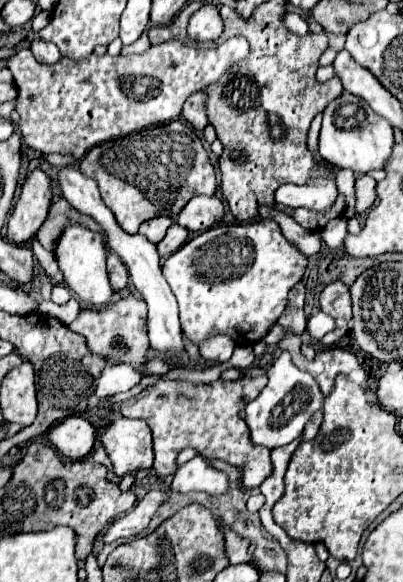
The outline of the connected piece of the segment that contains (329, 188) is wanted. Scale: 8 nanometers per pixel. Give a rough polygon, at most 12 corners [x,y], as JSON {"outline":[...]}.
{"outline":[[320,116],[308,130],[316,166],[304,186],[284,184],[275,202],[328,210],[336,196],[332,166],[318,156]]}

